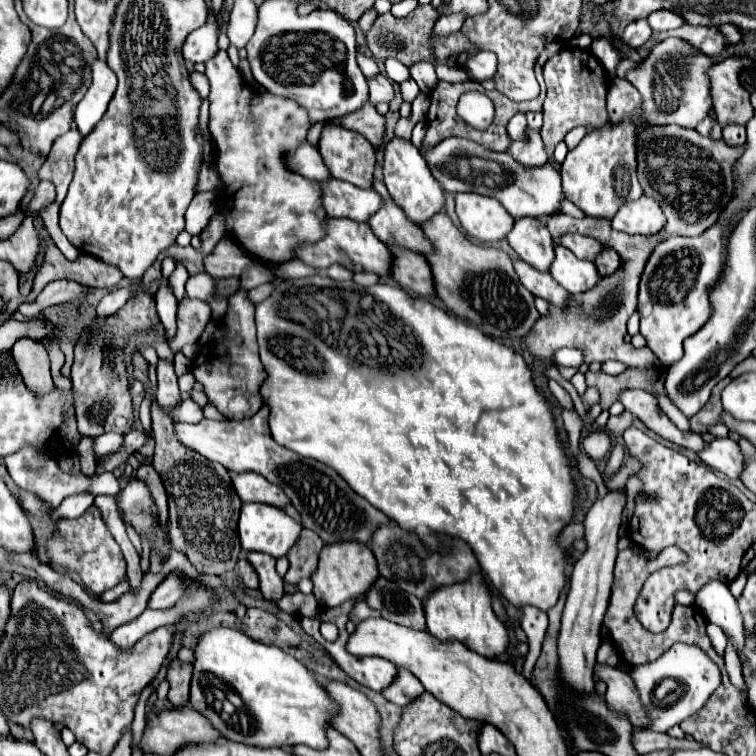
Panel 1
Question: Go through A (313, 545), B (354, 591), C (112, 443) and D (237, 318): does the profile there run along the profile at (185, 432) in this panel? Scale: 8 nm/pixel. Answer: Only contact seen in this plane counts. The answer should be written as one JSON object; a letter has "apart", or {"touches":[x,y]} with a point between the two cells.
{"A":{"touches":[315,533]},"B":{"touches":[348,540]},"C":"apart","D":{"touches":[244,417]}}

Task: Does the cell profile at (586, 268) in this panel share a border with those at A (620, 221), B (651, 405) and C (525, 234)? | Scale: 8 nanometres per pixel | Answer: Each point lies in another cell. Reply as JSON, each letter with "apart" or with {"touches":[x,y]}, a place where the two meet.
{"A":"apart","B":"apart","C":{"touches":[553,257]}}

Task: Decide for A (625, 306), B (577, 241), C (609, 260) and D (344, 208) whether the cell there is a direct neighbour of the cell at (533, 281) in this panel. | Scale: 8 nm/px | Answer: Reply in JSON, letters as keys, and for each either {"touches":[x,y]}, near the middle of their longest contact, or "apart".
{"A":{"touches":[560,306]},"B":"apart","C":"apart","D":"apart"}

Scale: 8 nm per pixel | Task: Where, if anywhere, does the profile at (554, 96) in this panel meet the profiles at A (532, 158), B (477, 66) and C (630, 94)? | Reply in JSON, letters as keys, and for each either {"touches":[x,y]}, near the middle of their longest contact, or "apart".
{"A":{"touches":[544,145]},"B":"apart","C":{"touches":[606,100]}}

